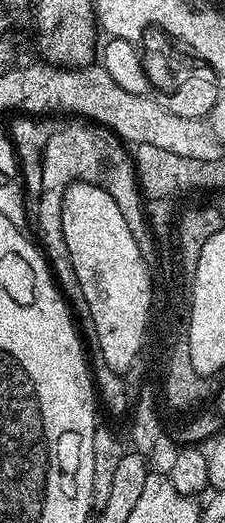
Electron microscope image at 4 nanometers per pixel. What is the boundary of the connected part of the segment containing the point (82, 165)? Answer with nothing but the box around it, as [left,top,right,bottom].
[39,121,144,235]

